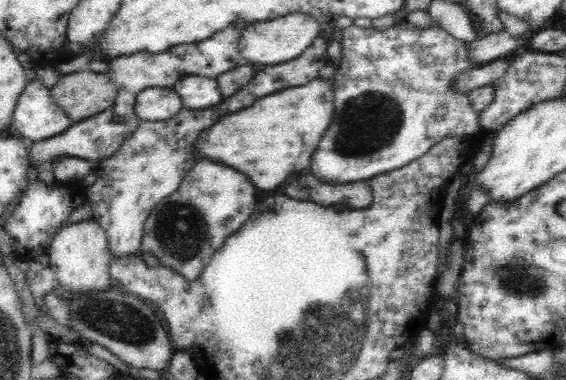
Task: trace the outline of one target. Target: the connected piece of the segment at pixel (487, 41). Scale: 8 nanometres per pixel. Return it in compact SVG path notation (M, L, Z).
M504 29L499 33L481 35L476 41L469 44L468 55L471 56L471 61L475 66L482 66L488 62L498 60L498 57L514 51L525 43L529 43L530 40L530 31L516 38Z

